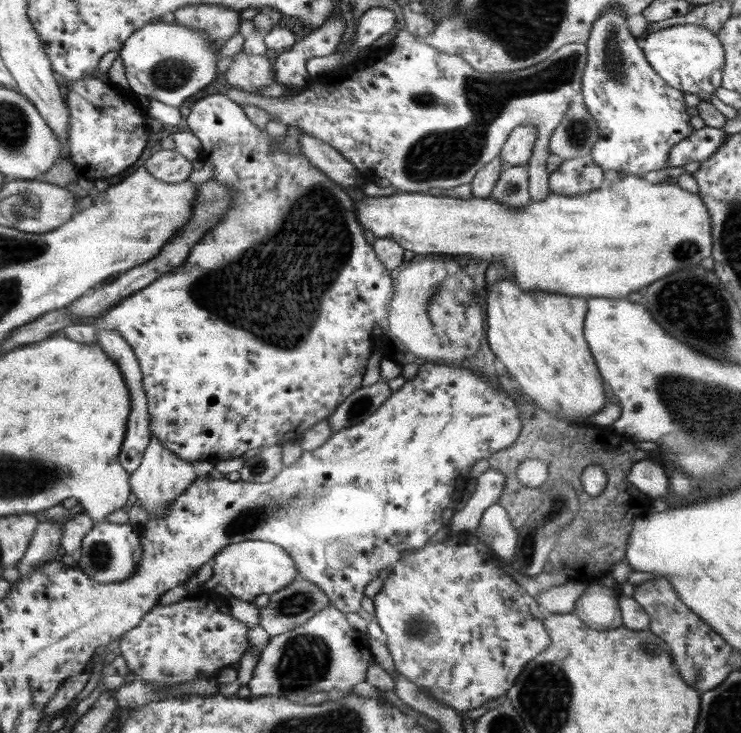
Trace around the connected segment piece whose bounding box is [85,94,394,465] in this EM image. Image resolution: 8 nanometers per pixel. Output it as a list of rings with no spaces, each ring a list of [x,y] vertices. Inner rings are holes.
[[[212,94],[212,96],[206,95],[199,99],[191,108],[191,113],[187,116],[186,122],[188,124],[189,132],[192,132],[196,138],[201,141],[202,152],[200,160],[202,163],[211,162],[214,164],[216,171],[212,179],[219,183],[225,184],[232,192],[235,198],[233,198],[233,205],[230,210],[227,210],[225,216],[223,216],[216,224],[213,225],[203,237],[198,241],[198,244],[194,245],[194,248],[190,251],[190,254],[186,257],[186,260],[178,268],[172,268],[172,271],[158,277],[154,282],[150,283],[146,288],[127,296],[124,300],[120,300],[118,304],[115,304],[112,308],[109,308],[104,314],[100,315],[95,320],[87,320],[85,324],[92,325],[96,330],[109,328],[111,331],[118,331],[120,335],[126,339],[126,342],[132,347],[134,354],[137,356],[142,374],[143,385],[148,399],[148,412],[150,413],[150,426],[151,436],[160,440],[163,447],[166,447],[170,452],[178,455],[182,460],[192,464],[195,460],[208,461],[215,465],[217,462],[223,460],[234,460],[241,458],[247,450],[252,448],[260,448],[274,445],[281,445],[288,441],[299,441],[301,436],[312,428],[314,424],[322,420],[327,420],[329,416],[336,410],[336,407],[350,396],[352,392],[358,390],[361,387],[362,377],[364,376],[366,365],[372,356],[374,351],[375,337],[372,334],[372,328],[378,325],[378,322],[383,318],[387,318],[389,311],[389,304],[391,302],[392,295],[394,294],[394,285],[391,272],[388,268],[383,266],[379,262],[376,256],[374,247],[372,245],[372,239],[364,232],[361,224],[358,222],[357,214],[355,211],[355,202],[344,191],[344,188],[338,183],[334,182],[329,176],[326,176],[324,172],[320,172],[301,152],[297,155],[288,155],[286,151],[278,149],[278,140],[271,138],[266,130],[258,128],[254,123],[248,119],[242,110],[242,106],[236,104],[228,95]]]

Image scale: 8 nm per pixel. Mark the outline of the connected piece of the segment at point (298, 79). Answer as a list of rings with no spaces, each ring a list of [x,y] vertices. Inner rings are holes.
[[[336,16],[326,20],[326,24],[322,24],[304,39],[295,42],[294,46],[281,53],[274,62],[277,83],[287,86],[290,94],[304,90],[310,79],[306,62],[310,58],[332,55],[345,32],[344,18]]]

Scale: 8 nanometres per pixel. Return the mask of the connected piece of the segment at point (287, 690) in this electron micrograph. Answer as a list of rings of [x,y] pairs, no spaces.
[[[327,605],[320,612],[308,619],[304,624],[291,628],[288,632],[273,636],[266,647],[261,648],[259,662],[254,667],[253,677],[247,687],[251,696],[279,696],[288,698],[298,704],[304,704],[304,698],[315,692],[328,692],[329,690],[341,690],[345,694],[359,682],[366,680],[366,670],[373,660],[367,642],[367,635],[354,629],[338,608]]]

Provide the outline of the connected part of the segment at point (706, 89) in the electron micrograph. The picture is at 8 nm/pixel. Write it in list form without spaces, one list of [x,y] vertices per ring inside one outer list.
[[[677,25],[663,30],[646,33],[637,38],[644,58],[672,88],[681,90],[692,101],[705,101],[721,87],[724,52],[720,39],[702,26]]]

